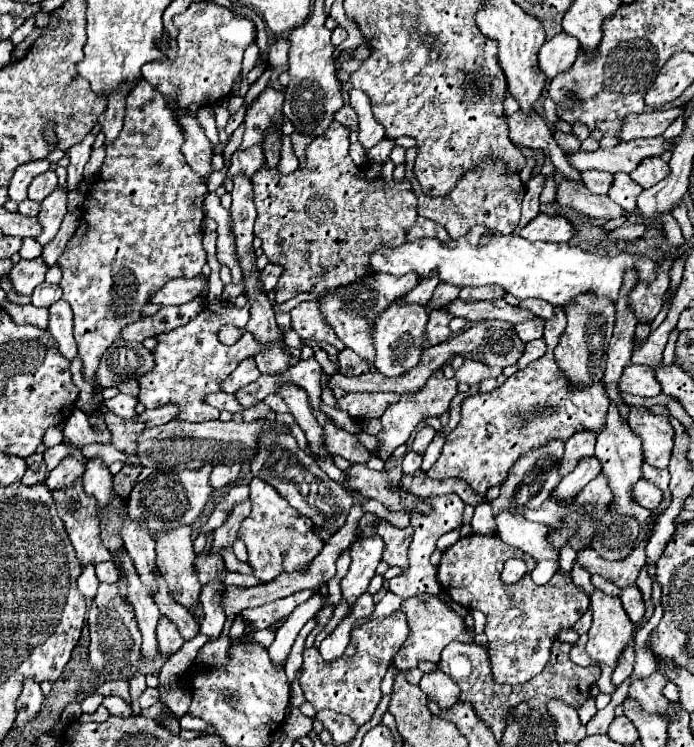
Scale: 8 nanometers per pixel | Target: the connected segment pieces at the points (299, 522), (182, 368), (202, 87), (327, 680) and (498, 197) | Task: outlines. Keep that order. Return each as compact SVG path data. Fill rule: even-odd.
M254 477L250 481L250 501L252 513L242 521L238 537L248 547L248 563L252 565L260 583L268 583L268 579L274 579L282 571L296 571L304 567L308 559L314 559L320 553L324 541L314 533L312 521L290 507L272 485Z
M206 305L196 319L192 319L188 325L178 327L174 331L158 335L158 347L152 351L156 359L156 367L138 379L140 393L138 401L144 407L162 407L168 403L174 403L178 407L178 421L192 421L192 423L202 423L202 421L212 421L218 419L220 411L208 405L204 399L210 393L220 391L220 383L238 367L242 359L248 355L256 355L260 347L256 347L256 341L252 339L250 333L244 333L234 345L224 345L218 339L218 331L224 325L234 325L244 329L248 323L248 305L238 309L234 305Z
M192 3L184 13L174 17L178 27L178 57L176 61L162 59L142 67L142 77L164 97L176 99L176 107L188 105L208 107L226 99L234 91L234 83L242 71L242 55L256 41L256 27L250 19L232 15L230 9L216 3Z
M394 611L384 619L370 619L358 627L352 627L350 641L356 645L354 657L342 655L334 661L324 661L316 647L304 649L304 663L300 667L300 687L304 697L312 703L316 711L332 709L352 717L358 725L372 719L376 705L382 697L380 681L386 675L394 655L408 637L408 623L404 611Z
M416 147L407 149L404 167L406 167L406 179L410 181L412 191L418 197L418 215L420 217L442 223L452 239L466 235L474 225L484 225L488 229L488 233L498 233L498 235L508 235L510 231L516 229L521 217L524 185L518 175L508 177L502 169L502 163L484 163L480 169L470 171L468 175L464 175L464 179L460 179L458 187L446 197L426 197L413 173L416 156Z

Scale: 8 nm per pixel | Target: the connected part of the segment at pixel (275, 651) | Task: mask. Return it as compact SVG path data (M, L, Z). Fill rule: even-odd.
M316 591L306 603L298 605L288 617L286 621L280 625L280 629L276 631L276 639L274 643L268 647L268 655L272 657L274 665L284 665L290 657L290 649L300 633L300 629L314 619L314 615L318 613L318 609L322 607L322 603L328 599L328 595L322 595L320 591Z

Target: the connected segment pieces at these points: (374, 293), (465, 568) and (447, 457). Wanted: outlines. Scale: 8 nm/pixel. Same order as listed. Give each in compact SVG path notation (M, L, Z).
M368 273L356 283L348 283L342 287L336 287L336 291L320 297L320 313L326 319L326 325L334 329L336 337L352 351L356 351L368 365L370 371L376 371L374 359L376 359L376 349L372 341L372 325L374 319L388 309L398 297L408 293L418 285L416 275L404 275L404 277L394 277L388 273Z
M474 533L470 537L462 537L456 545L442 553L438 579L452 601L466 609L478 609L486 615L484 633L488 635L492 675L496 683L518 685L530 681L546 667L550 645L558 637L558 631L562 627L572 627L590 607L590 599L562 571L558 571L542 587L534 585L530 571L520 581L506 585L500 579L500 573L504 563L512 557L524 559L528 569L534 567L534 559L530 555L524 555L524 551L516 547L508 547L496 535L490 537Z
M554 307L554 317L548 319L544 325L544 339L548 343L548 351L538 361L532 361L526 369L520 369L512 377L508 377L506 383L500 385L498 389L494 389L490 393L476 393L462 401L462 415L460 415L458 427L448 433L438 461L430 467L432 479L442 481L446 477L460 477L468 485L472 485L476 489L476 493L480 493L484 497L488 487L502 485L508 479L512 465L522 455L526 455L554 439L566 443L574 433L592 431L594 435L598 435L604 429L610 403L608 403L608 397L604 395L604 389L600 387L600 383L592 385L590 389L586 387L584 391L568 391L568 383L564 383L564 375L560 375L560 369L556 367L554 347L558 345L558 339L564 333L564 329L566 329L564 307Z

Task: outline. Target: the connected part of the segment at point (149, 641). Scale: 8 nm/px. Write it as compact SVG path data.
M124 555L124 575L128 575L128 599L132 599L132 607L136 611L138 627L142 631L142 655L148 659L156 659L160 655L156 641L156 625L160 619L160 609L154 599L148 595L148 587L144 587L132 567L132 559Z

